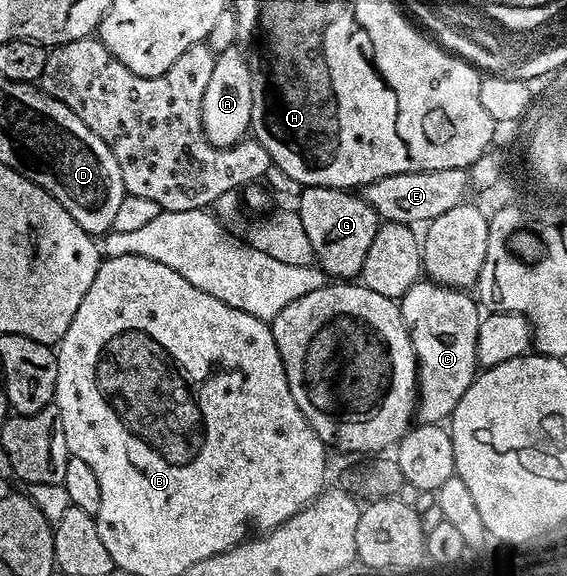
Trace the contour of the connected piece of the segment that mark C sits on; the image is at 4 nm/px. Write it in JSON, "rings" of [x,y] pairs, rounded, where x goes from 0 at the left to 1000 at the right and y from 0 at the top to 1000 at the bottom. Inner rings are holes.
{"rings":[[[741,486],[727,493],[727,500],[720,500],[720,507],[713,507],[705,519],[709,554],[723,578],[737,627],[734,726],[743,738],[771,740],[785,734],[845,648],[840,576],[847,531],[825,512],[822,503],[802,503],[797,497]]]}

